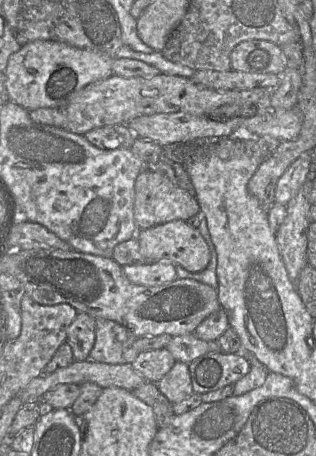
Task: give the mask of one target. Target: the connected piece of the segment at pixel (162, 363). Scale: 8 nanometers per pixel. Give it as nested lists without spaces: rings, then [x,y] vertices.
[[[162,348],[140,352],[131,365],[146,381],[157,383],[171,370],[175,362],[167,348]]]

